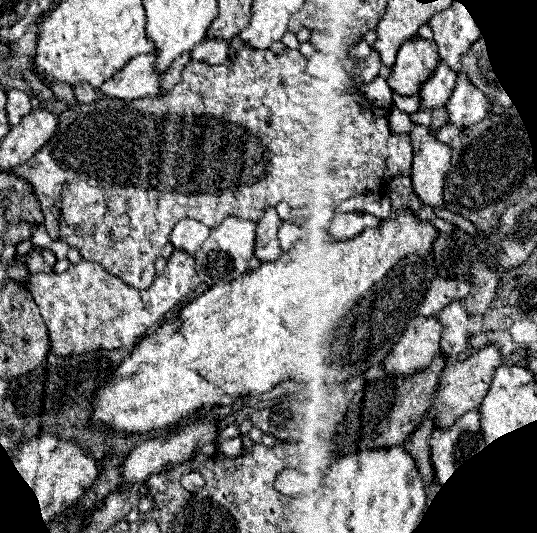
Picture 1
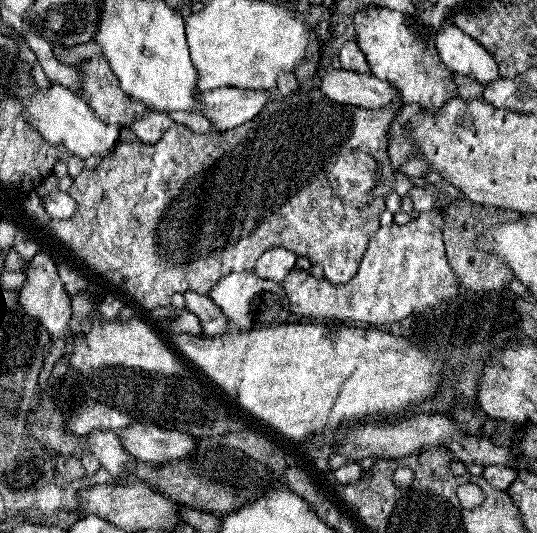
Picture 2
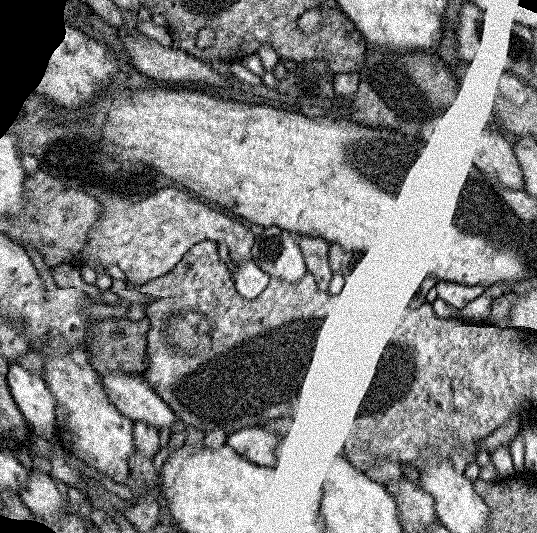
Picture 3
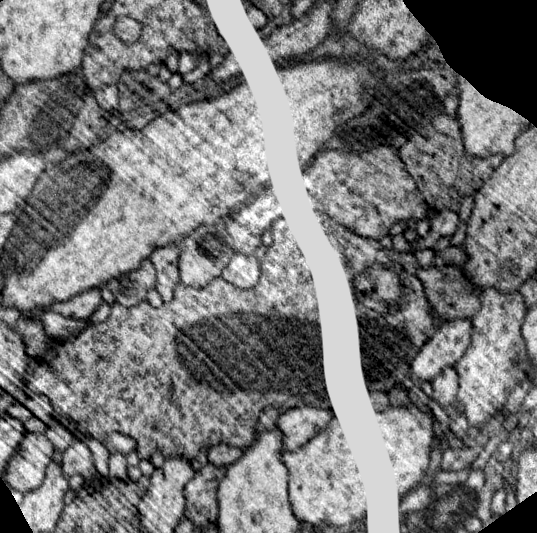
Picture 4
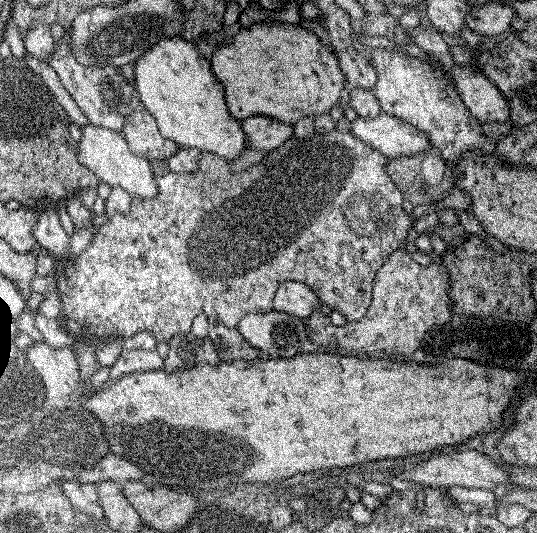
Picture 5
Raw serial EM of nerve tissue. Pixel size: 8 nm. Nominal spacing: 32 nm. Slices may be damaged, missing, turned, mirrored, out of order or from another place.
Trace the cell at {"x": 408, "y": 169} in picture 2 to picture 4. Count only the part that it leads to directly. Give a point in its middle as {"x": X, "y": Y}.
{"x": 457, "y": 254}

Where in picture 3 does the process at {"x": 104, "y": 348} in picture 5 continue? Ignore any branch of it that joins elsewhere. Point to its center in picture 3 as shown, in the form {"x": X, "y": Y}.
{"x": 478, "y": 309}

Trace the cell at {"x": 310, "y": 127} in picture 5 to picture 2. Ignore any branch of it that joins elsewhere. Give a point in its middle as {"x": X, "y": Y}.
{"x": 287, "y": 84}

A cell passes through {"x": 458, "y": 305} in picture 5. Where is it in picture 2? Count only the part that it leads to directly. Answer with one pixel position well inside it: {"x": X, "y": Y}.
{"x": 481, "y": 273}

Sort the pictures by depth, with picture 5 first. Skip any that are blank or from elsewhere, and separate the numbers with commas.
5, 3, 4, 1, 2

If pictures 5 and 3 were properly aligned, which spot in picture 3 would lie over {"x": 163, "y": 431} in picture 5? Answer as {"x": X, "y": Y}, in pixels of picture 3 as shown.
{"x": 462, "y": 220}

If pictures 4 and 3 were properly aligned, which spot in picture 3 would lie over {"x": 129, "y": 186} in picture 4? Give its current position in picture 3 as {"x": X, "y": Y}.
{"x": 334, "y": 171}

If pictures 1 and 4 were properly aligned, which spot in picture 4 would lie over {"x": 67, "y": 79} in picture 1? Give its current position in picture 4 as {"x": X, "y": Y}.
{"x": 396, "y": 416}

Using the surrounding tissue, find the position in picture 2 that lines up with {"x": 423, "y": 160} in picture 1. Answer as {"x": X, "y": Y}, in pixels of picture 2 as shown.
{"x": 51, "y": 291}

